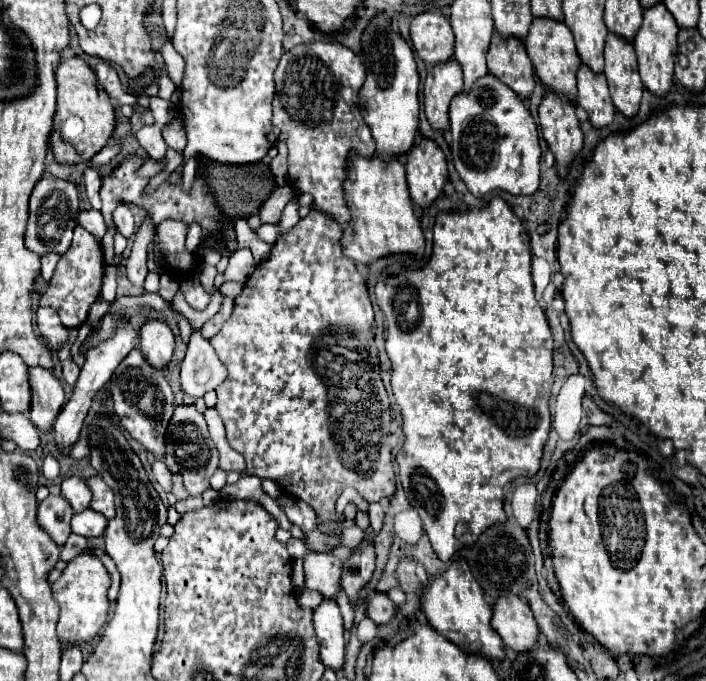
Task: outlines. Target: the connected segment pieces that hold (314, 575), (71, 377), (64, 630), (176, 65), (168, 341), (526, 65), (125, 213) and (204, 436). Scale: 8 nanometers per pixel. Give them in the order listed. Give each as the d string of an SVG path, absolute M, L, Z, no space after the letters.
M308 552L304 560L306 588L320 590L326 600L336 600L342 578L342 562L336 556Z
M70 330L70 340L68 340L68 342L62 346L62 350L58 352L58 360L62 362L64 380L71 387L75 386L76 378L79 377L81 371L81 369L74 363L74 360L72 360L72 356L70 356L70 348L72 348L76 336L78 336L78 330Z
M90 552L78 554L72 562L68 562L62 576L52 584L52 592L56 602L60 604L60 620L58 620L58 638L64 644L90 642L98 630L104 626L108 616L108 588L110 574L104 564L92 556Z
M166 42L162 46L162 58L164 58L164 64L166 64L166 74L170 76L170 80L180 86L182 84L182 78L184 78L184 60L182 56L174 50L174 46L170 42Z
M146 320L140 328L140 350L154 368L162 370L174 352L174 334L170 326L164 320Z
M494 32L490 50L486 54L488 70L498 80L508 84L522 100L530 98L534 92L534 66L526 54L526 48L516 38L500 38Z
M120 204L120 206L116 208L116 212L114 212L114 222L116 222L116 226L118 226L118 232L120 232L126 240L130 240L130 238L134 236L136 224L134 224L134 216L132 216L132 212L130 212L130 208L128 208L126 204Z
M176 406L174 410L174 420L186 420L184 424L176 426L174 422L168 426L168 452L178 460L182 466L182 476L184 476L184 488L188 490L190 496L200 496L208 488L210 476L218 468L218 450L210 442L208 426L204 416L194 408L194 406Z

